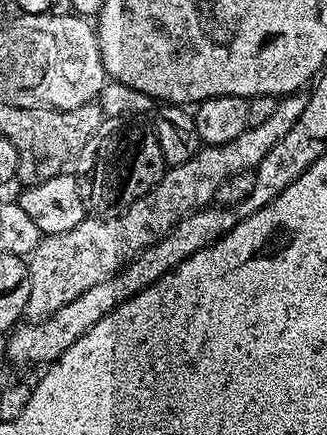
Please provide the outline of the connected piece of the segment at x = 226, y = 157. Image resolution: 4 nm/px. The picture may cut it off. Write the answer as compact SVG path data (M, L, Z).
M288 95L279 98L277 109L265 123L248 125L237 139L224 145L203 145L193 155L193 159L185 159L185 163L170 166L162 179L141 199L137 199L127 209L114 215L88 215L84 217L73 231L64 233L48 233L40 240L27 261L29 271L29 299L27 300L28 322L44 321L65 307L65 303L73 303L81 291L89 291L93 283L107 279L128 265L141 251L160 241L175 224L195 209L206 209L215 201L217 187L229 179L229 175L237 175L237 171L254 169L269 155L270 149L293 128L301 111L305 111L306 96Z

